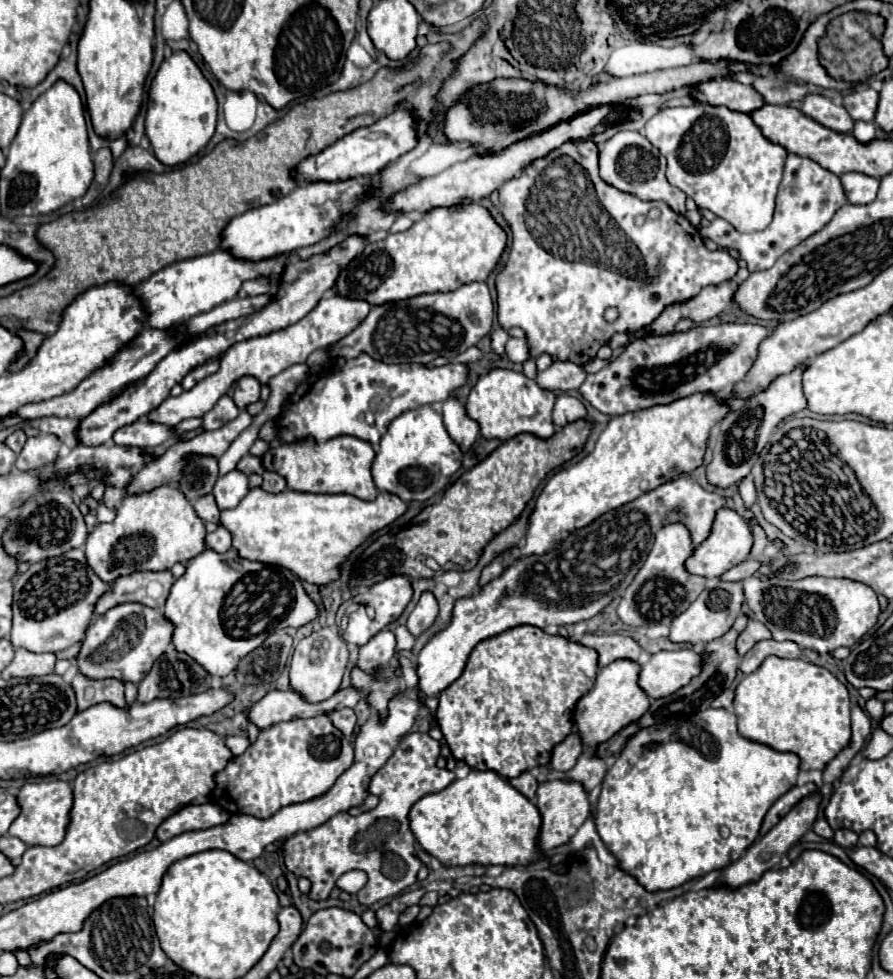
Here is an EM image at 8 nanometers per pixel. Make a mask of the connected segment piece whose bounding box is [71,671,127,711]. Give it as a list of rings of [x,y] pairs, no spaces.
[[[77,671],[71,685],[77,695],[79,711],[103,701],[109,701],[117,707],[127,707],[123,697],[123,683],[117,679],[87,679],[87,675],[79,675]]]

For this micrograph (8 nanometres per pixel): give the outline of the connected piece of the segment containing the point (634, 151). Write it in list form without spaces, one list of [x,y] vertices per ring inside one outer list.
[[[617,131],[611,139],[599,145],[599,175],[607,185],[631,193],[643,201],[663,201],[675,213],[685,215],[685,193],[669,185],[665,167],[665,157],[637,131]]]

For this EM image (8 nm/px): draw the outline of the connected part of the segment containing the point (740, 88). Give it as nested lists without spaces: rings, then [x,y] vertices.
[[[709,79],[691,89],[691,97],[707,105],[723,105],[733,111],[753,111],[763,105],[763,97],[751,87],[727,79]]]

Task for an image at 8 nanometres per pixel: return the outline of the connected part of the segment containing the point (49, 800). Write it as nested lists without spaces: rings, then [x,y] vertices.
[[[43,781],[43,783],[25,783],[17,793],[17,803],[21,813],[17,815],[15,823],[9,827],[9,835],[19,837],[27,845],[47,845],[53,847],[61,843],[71,811],[71,787],[67,781]]]

